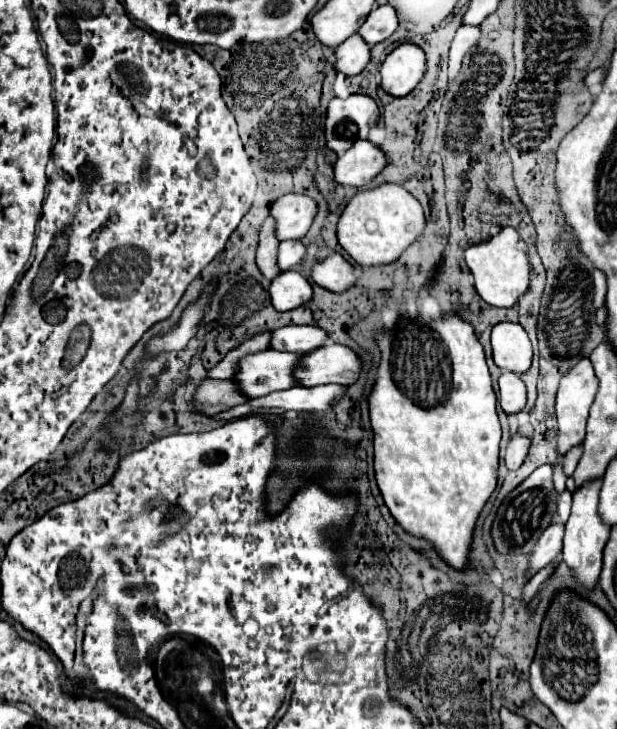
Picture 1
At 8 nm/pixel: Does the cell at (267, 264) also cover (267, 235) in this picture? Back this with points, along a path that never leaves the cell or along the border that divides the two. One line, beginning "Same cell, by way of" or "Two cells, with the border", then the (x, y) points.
Same cell, by way of (266, 250)

